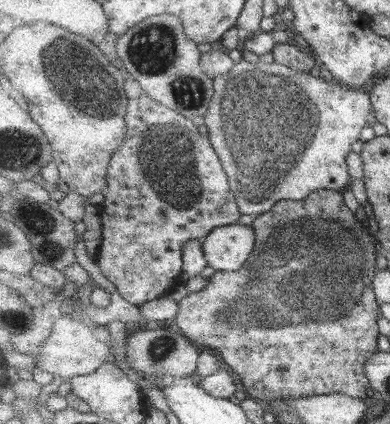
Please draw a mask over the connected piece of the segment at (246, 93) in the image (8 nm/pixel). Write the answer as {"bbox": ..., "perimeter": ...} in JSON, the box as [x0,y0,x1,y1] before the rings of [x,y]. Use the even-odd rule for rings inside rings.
{"bbox":[204,59,372,217],"perimeter":[[[245,59],[237,62],[229,74],[215,78],[214,88],[217,92],[204,117],[204,125],[224,171],[228,173],[230,189],[241,214],[259,217],[284,200],[302,201],[321,189],[343,193],[348,188],[352,178],[347,157],[353,152],[353,143],[361,139],[363,127],[372,122],[369,88],[357,89],[341,82],[331,84],[317,73],[300,72],[274,62],[253,64]]]}

